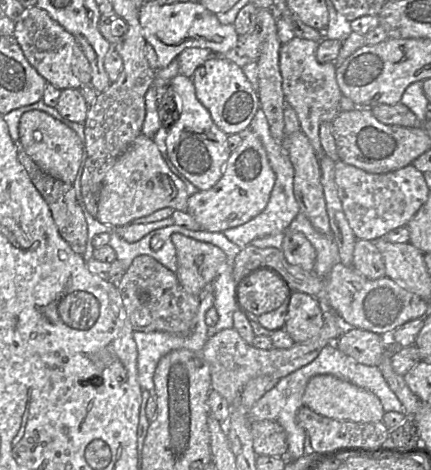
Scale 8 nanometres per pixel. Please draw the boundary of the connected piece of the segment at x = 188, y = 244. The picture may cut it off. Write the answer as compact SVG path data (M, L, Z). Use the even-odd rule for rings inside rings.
M179 233L173 234L171 238L177 252L176 275L184 290L198 297L212 285L227 256L213 244Z

